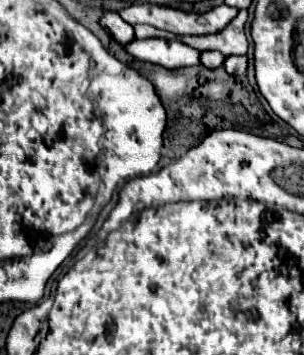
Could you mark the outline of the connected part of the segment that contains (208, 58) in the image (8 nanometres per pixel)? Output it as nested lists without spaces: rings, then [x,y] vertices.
[[[201,53],[201,63],[207,69],[217,69],[223,65],[223,61],[225,61],[225,57],[221,57],[221,53]]]

